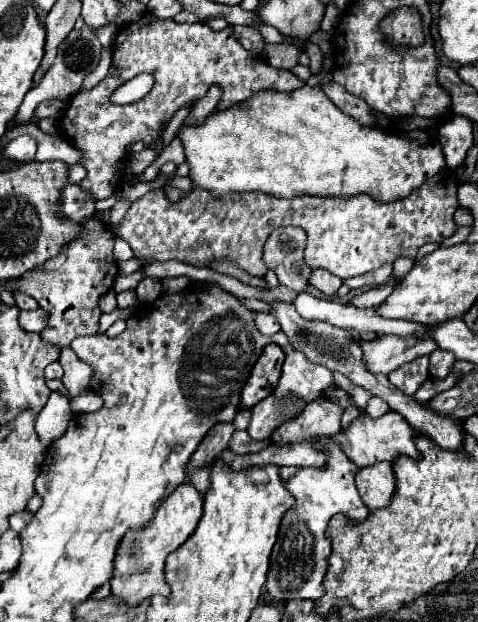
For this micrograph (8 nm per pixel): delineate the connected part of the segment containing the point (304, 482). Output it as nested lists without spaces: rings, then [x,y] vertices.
[[[327,444],[327,464],[323,468],[301,468],[285,486],[295,496],[295,506],[283,516],[277,542],[271,552],[271,566],[267,574],[267,592],[273,600],[317,600],[323,596],[323,578],[327,574],[327,556],[331,542],[325,536],[331,516],[342,513],[348,520],[364,522],[369,508],[363,504],[355,488],[355,472],[359,470],[337,444]]]

